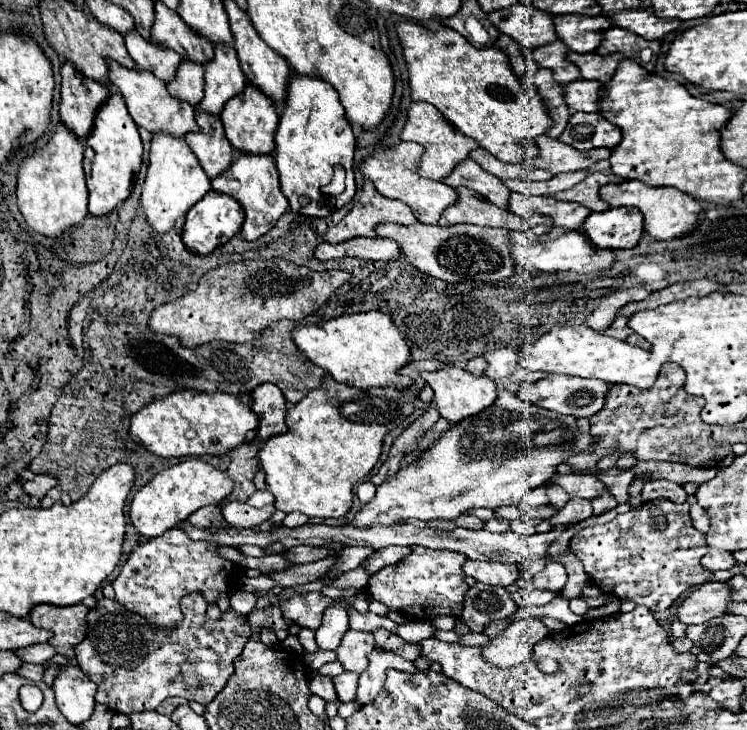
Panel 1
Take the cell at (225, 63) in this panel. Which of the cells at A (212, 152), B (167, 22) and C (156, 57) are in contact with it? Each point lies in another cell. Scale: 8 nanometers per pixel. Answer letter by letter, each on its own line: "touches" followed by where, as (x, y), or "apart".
A: touches (208, 113)
B: touches (212, 57)
C: apart

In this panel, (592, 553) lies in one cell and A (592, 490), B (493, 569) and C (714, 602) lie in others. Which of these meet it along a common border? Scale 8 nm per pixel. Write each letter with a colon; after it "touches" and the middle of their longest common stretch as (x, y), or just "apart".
A: apart
B: apart
C: touches (693, 588)

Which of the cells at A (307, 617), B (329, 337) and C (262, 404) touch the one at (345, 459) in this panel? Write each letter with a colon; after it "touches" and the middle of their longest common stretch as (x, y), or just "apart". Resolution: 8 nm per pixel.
A: apart
B: touches (367, 388)
C: touches (281, 432)

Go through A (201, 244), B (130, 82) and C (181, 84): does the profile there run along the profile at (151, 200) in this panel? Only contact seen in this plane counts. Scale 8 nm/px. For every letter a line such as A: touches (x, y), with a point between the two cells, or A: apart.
A: touches (198, 201)
B: touches (169, 133)
C: apart

